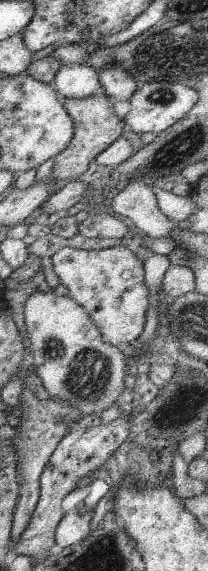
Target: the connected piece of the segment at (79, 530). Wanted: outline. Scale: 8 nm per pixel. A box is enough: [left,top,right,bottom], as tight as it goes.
[53,509,93,550]

